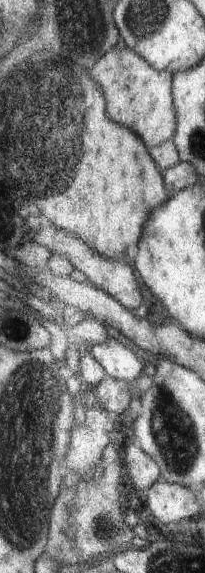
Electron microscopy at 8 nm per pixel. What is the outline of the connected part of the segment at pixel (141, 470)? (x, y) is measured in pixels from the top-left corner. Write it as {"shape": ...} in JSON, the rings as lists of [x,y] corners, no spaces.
{"shape":[[[135,440],[128,441],[124,464],[138,492],[147,491],[161,480],[161,468]]]}

